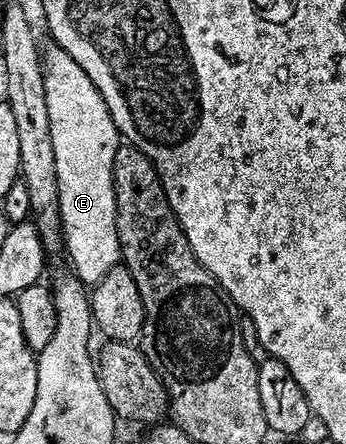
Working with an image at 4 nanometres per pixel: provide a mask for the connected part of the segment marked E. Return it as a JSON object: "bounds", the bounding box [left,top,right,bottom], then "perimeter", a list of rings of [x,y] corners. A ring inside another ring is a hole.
{"bounds":[40,40,122,284],"perimeter":[[[46,40],[41,43],[40,57],[42,59],[42,72],[44,74],[44,100],[48,100],[48,125],[52,132],[52,149],[56,156],[56,180],[58,181],[58,211],[60,212],[60,220],[62,221],[62,240],[61,245],[66,246],[66,254],[70,257],[72,273],[75,278],[80,279],[84,284],[96,284],[102,279],[113,266],[119,265],[120,255],[122,253],[122,245],[120,244],[120,236],[116,230],[116,192],[114,191],[114,161],[116,160],[116,152],[120,145],[120,135],[116,124],[112,120],[112,116],[108,112],[108,104],[104,104],[104,96],[100,96],[100,92],[96,88],[96,84],[92,84],[92,80],[88,80],[88,72],[84,72],[84,68],[80,68],[80,64],[76,64],[76,60],[72,60],[72,56],[68,56],[68,52],[64,52],[64,48],[60,48],[53,40]]]}

